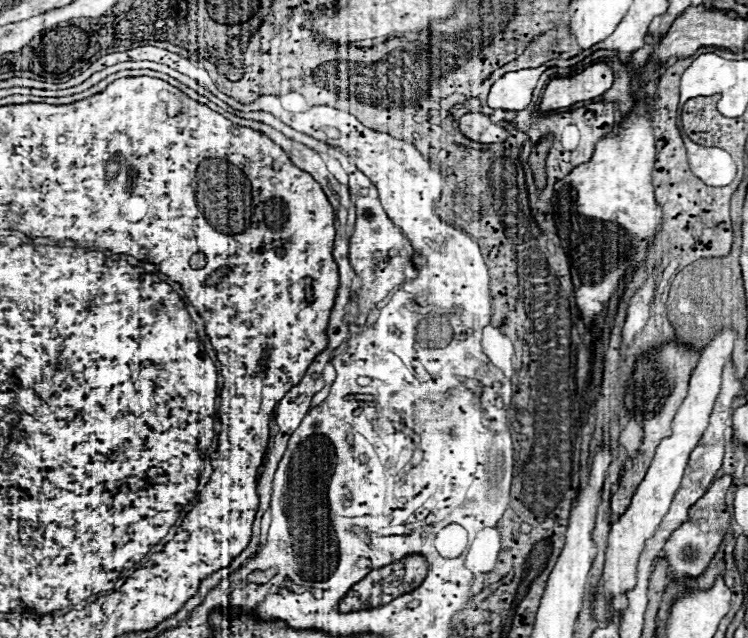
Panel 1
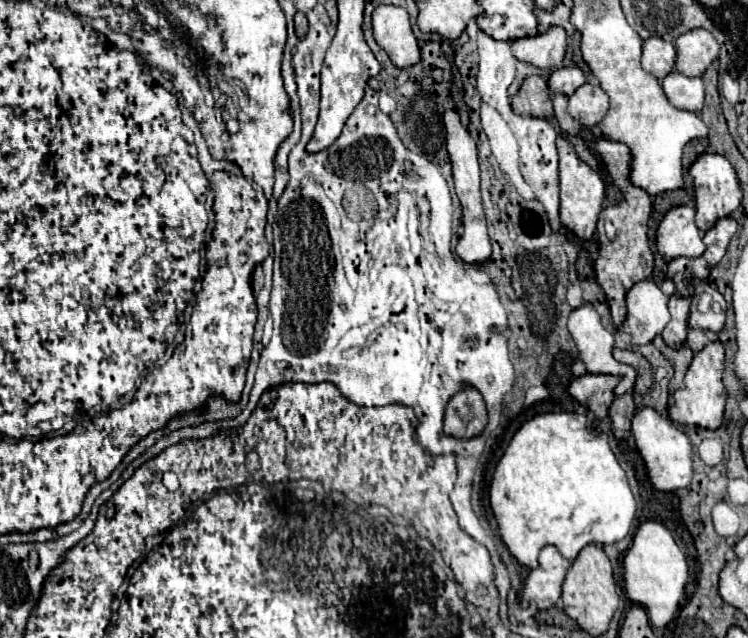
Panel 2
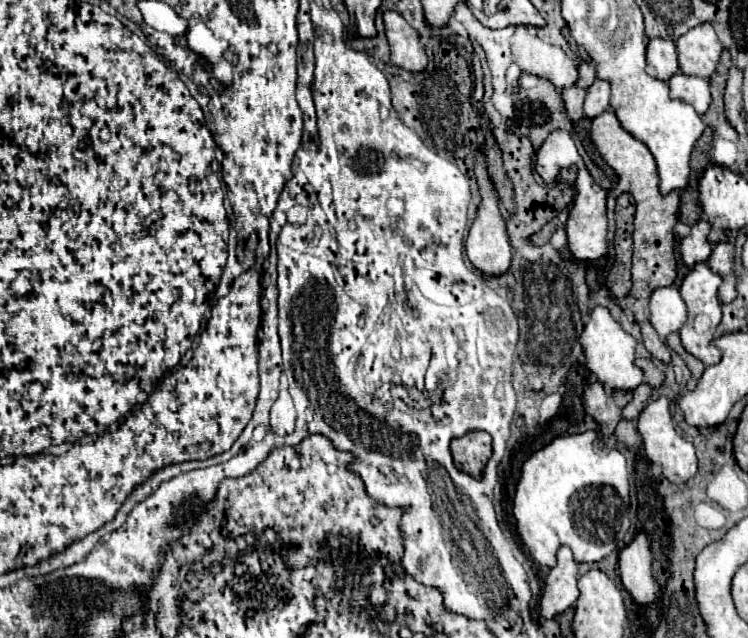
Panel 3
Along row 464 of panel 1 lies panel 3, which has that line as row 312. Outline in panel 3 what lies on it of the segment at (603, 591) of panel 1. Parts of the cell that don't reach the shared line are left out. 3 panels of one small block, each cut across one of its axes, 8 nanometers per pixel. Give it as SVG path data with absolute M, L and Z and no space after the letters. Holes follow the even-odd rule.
M676 286L656 288L650 296L650 322L660 336L678 332L686 322L686 304Z

